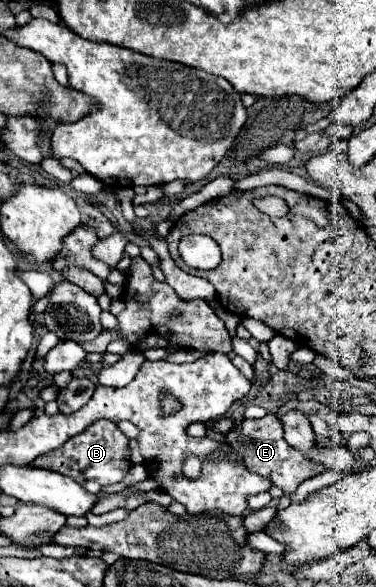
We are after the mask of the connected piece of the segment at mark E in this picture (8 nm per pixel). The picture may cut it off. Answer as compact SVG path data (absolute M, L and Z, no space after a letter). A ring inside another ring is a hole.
M268 413L262 419L244 419L238 427L234 427L232 431L226 433L226 443L234 451L244 455L242 459L252 473L258 473L258 475L270 479L272 485L280 487L288 495L294 493L302 481L312 479L326 471L326 469L322 469L322 465L314 465L312 461L306 461L306 457L302 457L302 453L298 453L296 449L290 449L290 445L284 441L282 425L280 425L278 417L272 413Z

